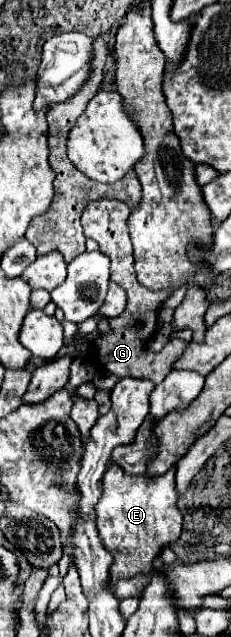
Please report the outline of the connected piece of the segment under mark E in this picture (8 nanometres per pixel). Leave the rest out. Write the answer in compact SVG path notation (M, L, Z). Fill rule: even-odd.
M109 466L103 476L103 496L97 504L97 528L99 536L107 550L113 554L113 564L109 568L113 582L117 578L131 578L133 574L145 574L145 570L153 570L153 560L161 554L167 544L173 544L181 536L183 516L177 508L177 492L175 492L175 470L169 470L163 476L147 478L147 476L127 476L119 466Z

